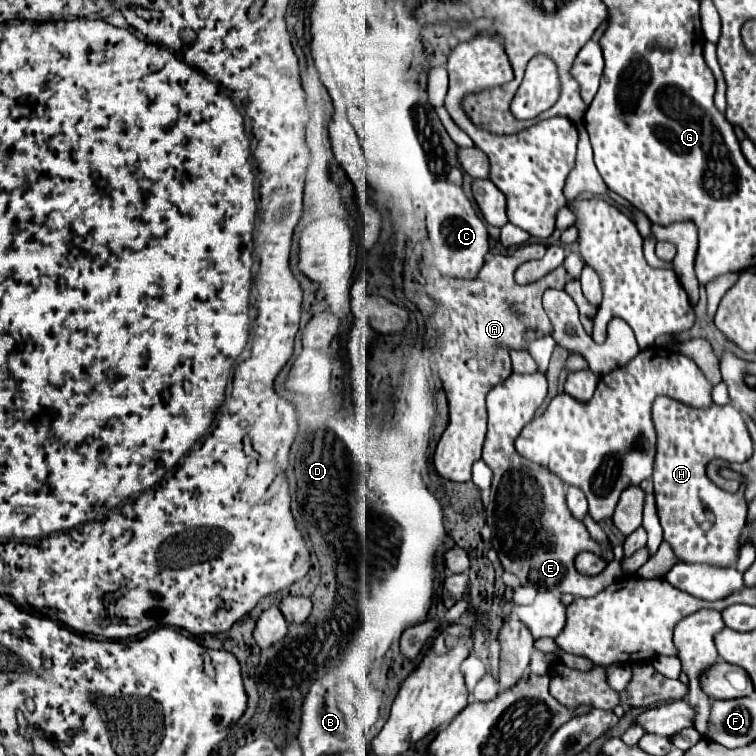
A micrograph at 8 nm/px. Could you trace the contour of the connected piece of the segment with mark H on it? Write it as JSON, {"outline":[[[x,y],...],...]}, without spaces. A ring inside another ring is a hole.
{"outline":[[[657,397],[653,403],[653,421],[657,429],[653,485],[663,539],[685,563],[705,563],[713,567],[737,565],[747,503],[743,493],[719,489],[707,477],[707,463],[713,459],[741,463],[753,455],[755,443],[741,413],[733,405],[697,409],[669,397]]]}

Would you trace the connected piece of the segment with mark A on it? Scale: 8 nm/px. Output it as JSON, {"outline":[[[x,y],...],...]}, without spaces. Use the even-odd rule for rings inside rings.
{"outline":[[[543,243],[521,245],[511,255],[495,255],[481,267],[475,279],[443,277],[433,291],[433,297],[447,307],[451,317],[451,327],[441,341],[441,359],[437,363],[443,389],[449,399],[449,425],[441,435],[433,457],[437,473],[449,481],[471,481],[471,467],[481,459],[483,439],[487,435],[485,397],[495,385],[513,373],[507,347],[527,351],[529,343],[525,341],[525,333],[529,329],[545,335],[553,333],[553,325],[545,315],[541,297],[549,287],[565,287],[565,267],[561,265],[553,269],[549,275],[529,285],[519,285],[513,279],[513,273],[521,263],[543,257],[545,251],[547,247]]]}

